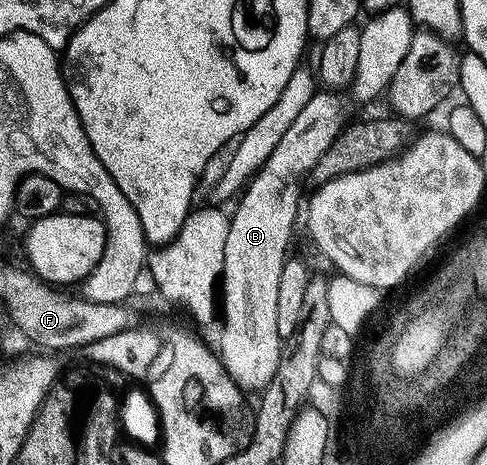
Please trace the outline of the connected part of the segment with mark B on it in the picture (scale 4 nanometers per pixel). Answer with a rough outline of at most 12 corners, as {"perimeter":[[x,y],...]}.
{"perimeter":[[316,91],[230,213],[217,355],[277,370],[277,285],[299,191],[345,127]]}

